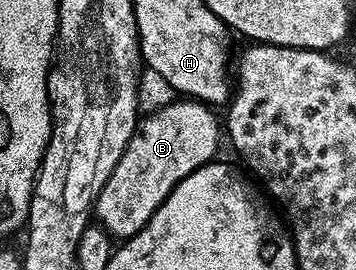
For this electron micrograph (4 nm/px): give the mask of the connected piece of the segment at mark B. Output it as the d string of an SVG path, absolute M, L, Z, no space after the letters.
M176 100L161 110L156 110L148 119L141 121L136 127L136 133L128 142L128 148L124 151L122 160L110 172L110 180L102 188L102 192L96 197L94 218L97 223L103 225L109 235L116 240L132 238L154 216L154 212L170 196L172 189L181 182L190 172L202 168L207 162L217 157L216 149L222 142L222 122L215 118L213 107L195 100Z

